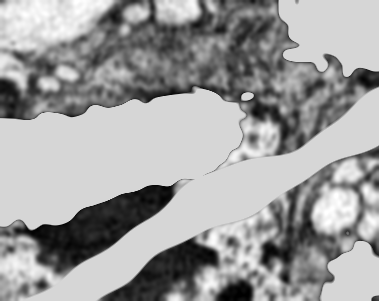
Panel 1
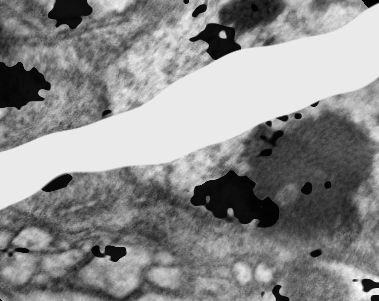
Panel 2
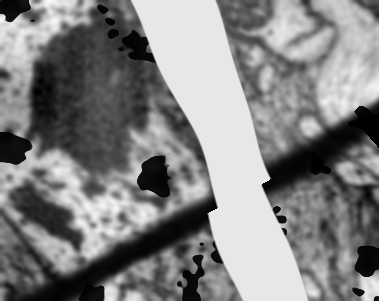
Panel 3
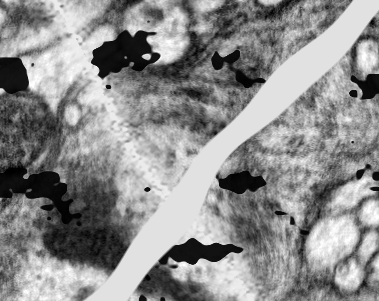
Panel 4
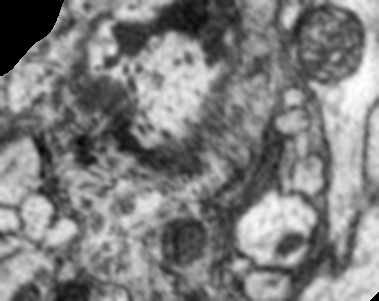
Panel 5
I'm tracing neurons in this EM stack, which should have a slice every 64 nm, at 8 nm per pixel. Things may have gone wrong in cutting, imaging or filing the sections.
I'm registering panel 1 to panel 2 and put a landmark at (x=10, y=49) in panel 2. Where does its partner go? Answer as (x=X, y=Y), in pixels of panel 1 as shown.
(x=349, y=82)

